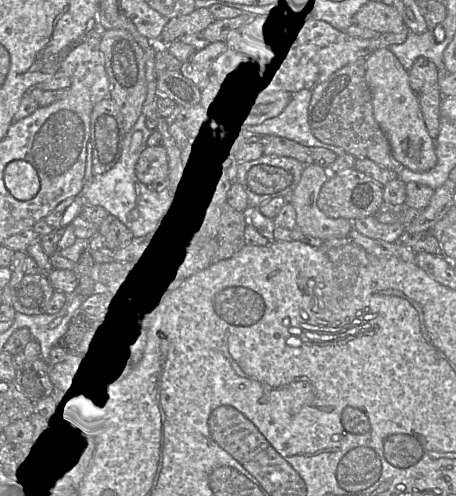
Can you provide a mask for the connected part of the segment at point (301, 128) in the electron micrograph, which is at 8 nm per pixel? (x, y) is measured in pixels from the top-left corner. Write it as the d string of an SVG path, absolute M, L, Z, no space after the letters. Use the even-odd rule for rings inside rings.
M311 90L291 93L290 102L280 114L242 130L248 136L281 136L303 146L326 148L338 156L346 154L342 148L321 142L312 134L308 121Z

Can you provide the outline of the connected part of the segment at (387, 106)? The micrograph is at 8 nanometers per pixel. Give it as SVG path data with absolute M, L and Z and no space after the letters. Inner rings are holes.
M379 48L365 59L365 78L372 94L374 118L386 135L395 159L414 172L434 168L435 141L427 131L419 102L409 85L408 71L388 48Z

